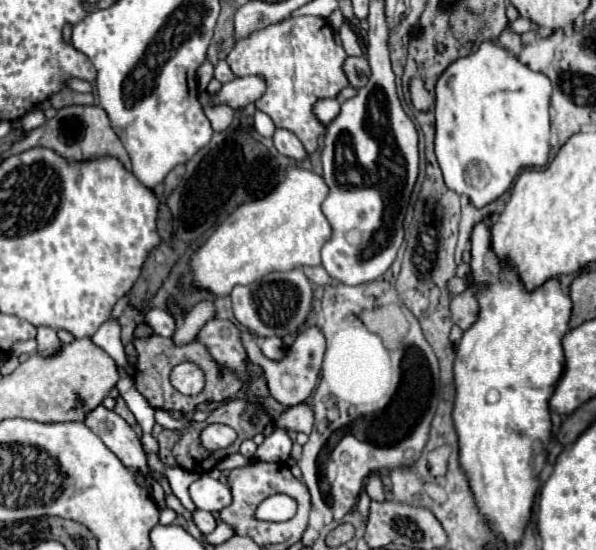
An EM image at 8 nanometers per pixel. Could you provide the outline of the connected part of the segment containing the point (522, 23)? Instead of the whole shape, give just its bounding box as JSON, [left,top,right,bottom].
[510,17,538,33]

